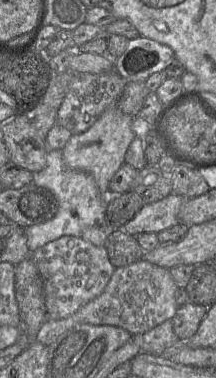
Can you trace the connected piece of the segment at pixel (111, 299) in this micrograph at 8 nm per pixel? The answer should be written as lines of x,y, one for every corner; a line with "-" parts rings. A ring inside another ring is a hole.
144,259
115,268
108,284
99,296
66,318
47,319
41,326
36,340
49,346
64,332
80,324
110,325
121,327
132,336
143,334
173,318
178,308
175,302
177,288
169,269

